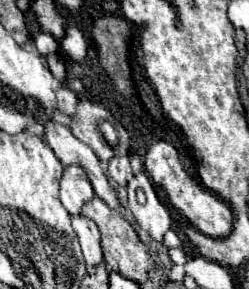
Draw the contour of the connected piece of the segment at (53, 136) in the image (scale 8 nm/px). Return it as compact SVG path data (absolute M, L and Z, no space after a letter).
M48 122L46 124L46 142L48 146L54 150L56 158L64 164L64 166L70 166L70 164L78 164L86 170L90 182L92 182L92 188L96 192L98 198L102 198L110 208L120 208L120 202L118 202L118 196L114 192L114 188L110 186L102 166L100 166L100 160L96 158L96 154L92 152L90 146L86 146L84 142L80 142L72 132L70 128L62 126L62 124L56 124L56 122Z

